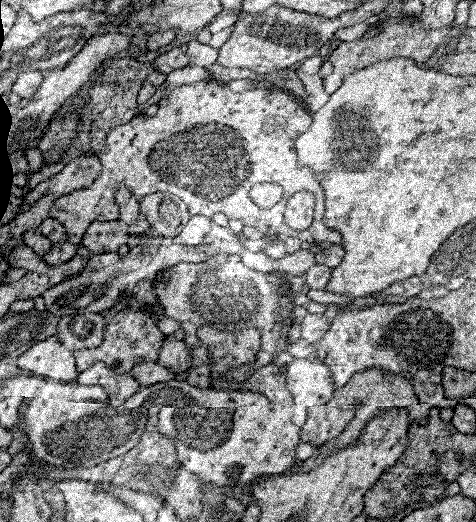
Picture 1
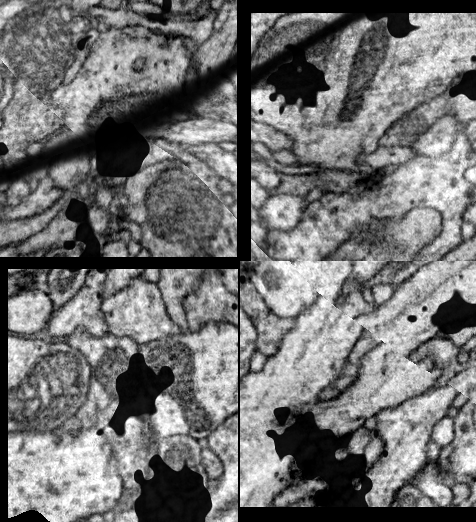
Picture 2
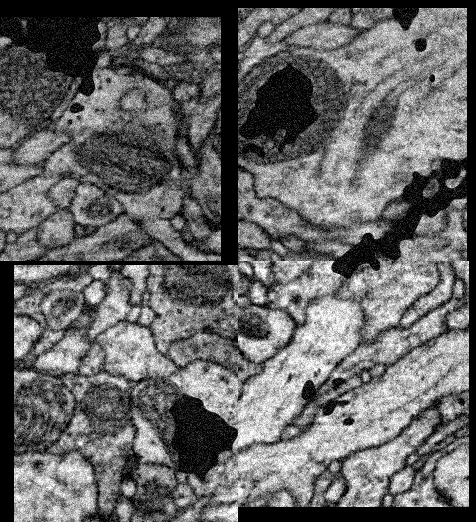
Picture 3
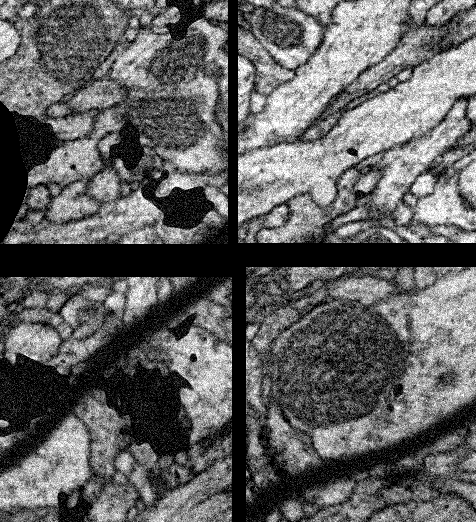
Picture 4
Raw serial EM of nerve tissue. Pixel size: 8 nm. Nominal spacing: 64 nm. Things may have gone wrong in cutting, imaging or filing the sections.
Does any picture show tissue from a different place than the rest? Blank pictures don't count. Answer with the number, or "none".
none

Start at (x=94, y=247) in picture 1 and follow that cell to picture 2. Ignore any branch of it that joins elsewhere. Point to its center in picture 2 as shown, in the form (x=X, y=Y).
(x=69, y=170)

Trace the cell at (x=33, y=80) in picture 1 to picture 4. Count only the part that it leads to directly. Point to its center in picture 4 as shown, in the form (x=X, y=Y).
(x=0, y=40)

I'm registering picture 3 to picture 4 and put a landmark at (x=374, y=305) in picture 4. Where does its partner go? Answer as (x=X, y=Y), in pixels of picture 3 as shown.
(x=317, y=51)

